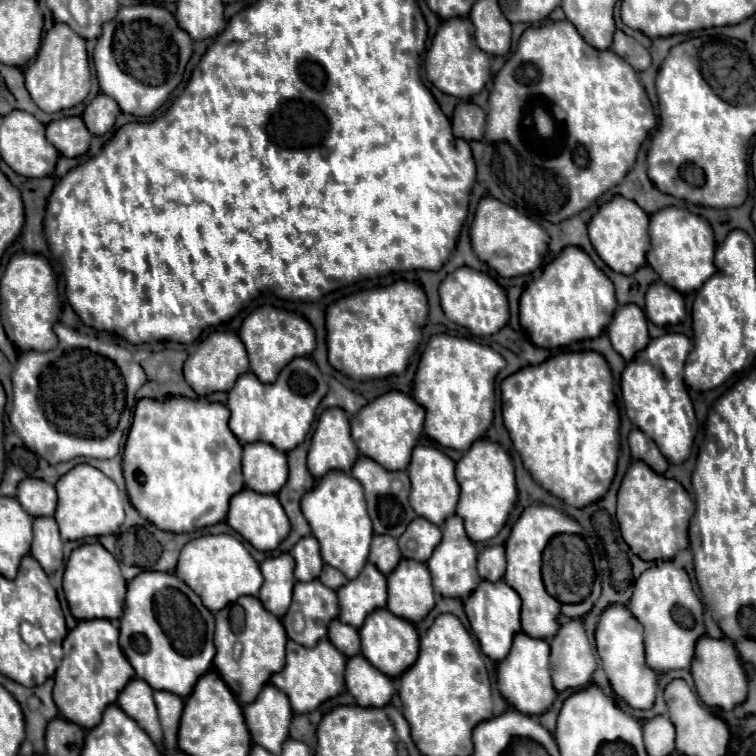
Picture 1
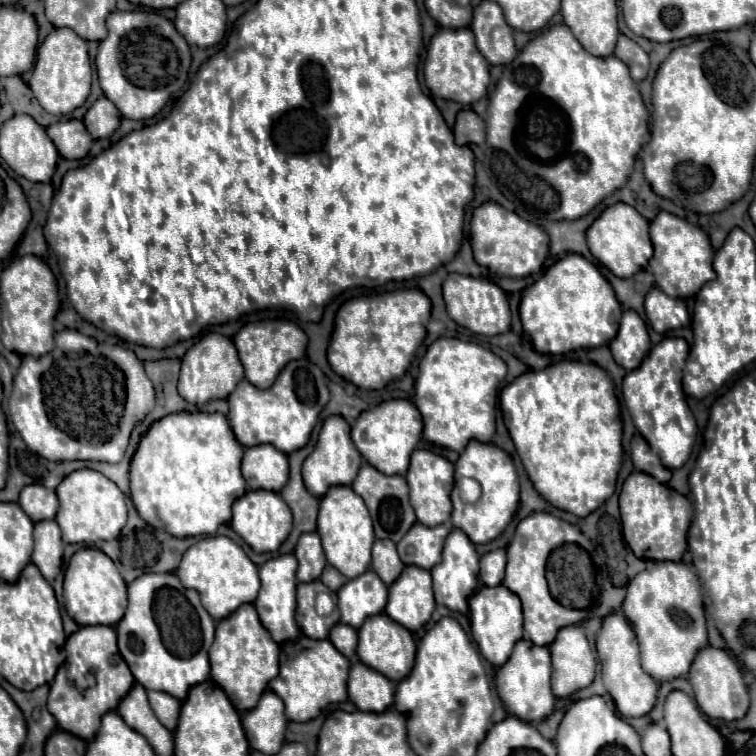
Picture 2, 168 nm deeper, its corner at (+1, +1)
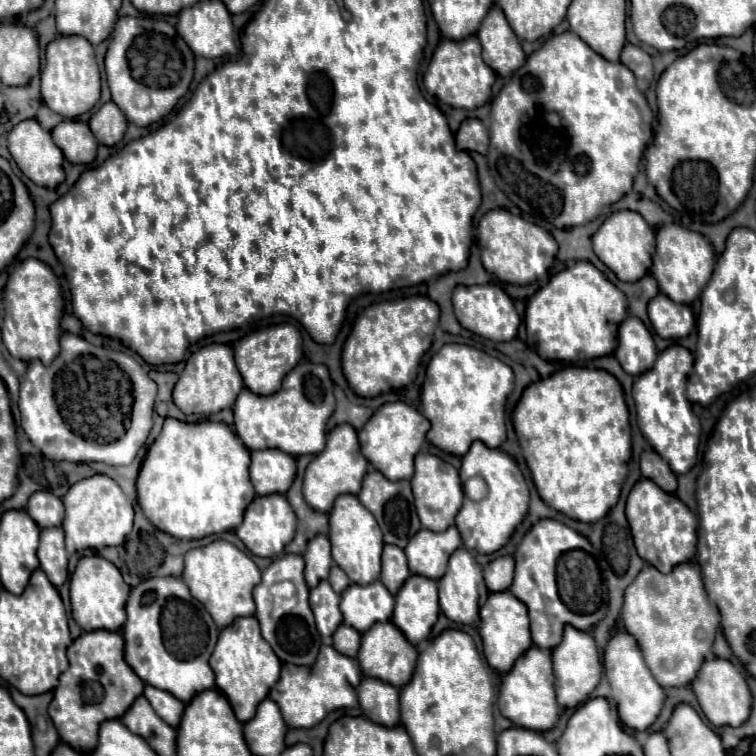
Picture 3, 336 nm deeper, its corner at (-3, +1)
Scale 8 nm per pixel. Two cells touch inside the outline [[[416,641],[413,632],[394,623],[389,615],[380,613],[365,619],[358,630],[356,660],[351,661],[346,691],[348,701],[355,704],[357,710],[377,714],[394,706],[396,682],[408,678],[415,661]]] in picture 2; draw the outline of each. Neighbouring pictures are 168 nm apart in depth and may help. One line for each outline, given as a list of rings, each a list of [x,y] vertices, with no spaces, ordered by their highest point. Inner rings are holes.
[[[385,613],[372,615],[365,619],[358,630],[356,660],[367,667],[372,667],[374,671],[379,671],[386,679],[401,682],[403,678],[408,678],[409,672],[414,667],[416,644],[413,632],[400,623],[394,623],[389,615]]]
[[[357,660],[351,661],[346,691],[348,701],[355,704],[357,710],[377,714],[394,706],[396,682],[386,679],[379,671],[367,667]]]

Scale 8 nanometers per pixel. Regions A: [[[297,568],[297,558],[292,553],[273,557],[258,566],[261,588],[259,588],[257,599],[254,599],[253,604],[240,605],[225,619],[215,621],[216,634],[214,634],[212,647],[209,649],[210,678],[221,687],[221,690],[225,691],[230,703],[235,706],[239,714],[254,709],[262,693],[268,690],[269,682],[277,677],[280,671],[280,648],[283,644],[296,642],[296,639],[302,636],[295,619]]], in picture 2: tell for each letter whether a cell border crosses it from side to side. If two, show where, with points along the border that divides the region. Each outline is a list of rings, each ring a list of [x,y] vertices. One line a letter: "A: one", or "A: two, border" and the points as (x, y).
A: two, border (253, 604), (260, 622), (269, 631), (272, 638), (281, 646)

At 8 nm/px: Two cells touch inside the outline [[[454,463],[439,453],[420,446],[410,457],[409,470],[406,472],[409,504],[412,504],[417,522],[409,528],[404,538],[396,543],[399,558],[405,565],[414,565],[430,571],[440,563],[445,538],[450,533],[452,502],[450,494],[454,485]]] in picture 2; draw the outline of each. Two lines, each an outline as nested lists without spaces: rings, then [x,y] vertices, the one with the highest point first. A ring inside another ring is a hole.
[[[420,446],[413,451],[410,457],[409,470],[406,472],[408,484],[409,504],[412,504],[417,522],[427,527],[451,525],[452,502],[450,494],[454,485],[454,463],[442,457],[439,453],[429,451]]]
[[[415,522],[404,538],[396,543],[399,558],[405,565],[414,565],[430,571],[440,563],[445,538],[450,533],[451,525],[427,527]]]

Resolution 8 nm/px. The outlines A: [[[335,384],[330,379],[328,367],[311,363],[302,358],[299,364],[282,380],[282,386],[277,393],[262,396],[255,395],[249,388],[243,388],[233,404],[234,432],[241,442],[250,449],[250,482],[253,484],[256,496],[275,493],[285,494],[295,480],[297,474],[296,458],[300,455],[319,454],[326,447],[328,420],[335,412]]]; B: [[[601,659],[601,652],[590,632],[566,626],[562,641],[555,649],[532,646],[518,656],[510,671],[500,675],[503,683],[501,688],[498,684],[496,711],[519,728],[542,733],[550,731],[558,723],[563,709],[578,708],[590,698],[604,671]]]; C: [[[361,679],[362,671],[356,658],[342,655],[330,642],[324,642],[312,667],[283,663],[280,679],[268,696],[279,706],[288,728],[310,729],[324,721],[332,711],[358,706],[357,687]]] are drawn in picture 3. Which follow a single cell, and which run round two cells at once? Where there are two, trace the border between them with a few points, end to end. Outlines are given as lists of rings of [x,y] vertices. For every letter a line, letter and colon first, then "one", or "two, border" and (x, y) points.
A: two, border (250, 452), (254, 449), (273, 447), (296, 457)
B: two, border (552, 650), (553, 687), (556, 702), (561, 710)
C: one

